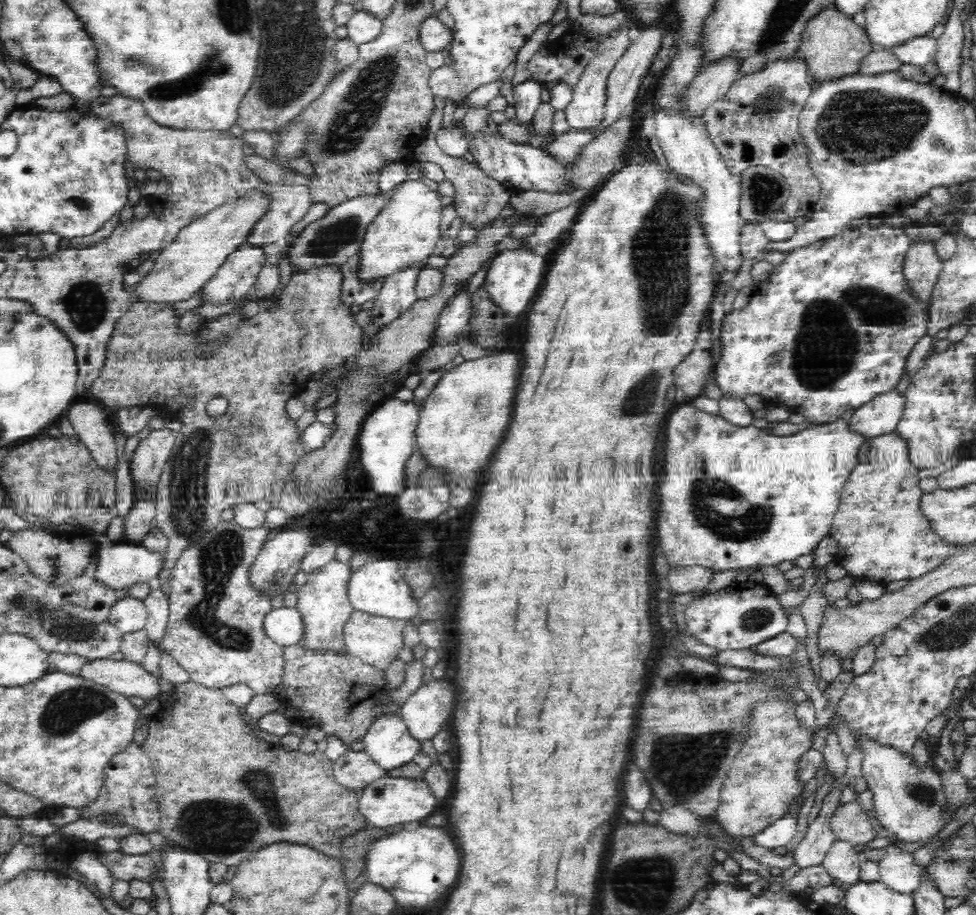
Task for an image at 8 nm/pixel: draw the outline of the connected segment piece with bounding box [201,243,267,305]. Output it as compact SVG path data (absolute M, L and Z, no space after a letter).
M242 244L202 288L204 302L216 305L238 302L250 294L252 284L266 262L262 247Z

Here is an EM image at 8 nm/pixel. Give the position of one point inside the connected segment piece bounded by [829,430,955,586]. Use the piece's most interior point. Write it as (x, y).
(883, 536)

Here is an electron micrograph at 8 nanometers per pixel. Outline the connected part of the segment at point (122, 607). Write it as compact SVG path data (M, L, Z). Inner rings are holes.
M130 596L118 599L109 610L109 619L123 635L145 630L147 608L143 601Z

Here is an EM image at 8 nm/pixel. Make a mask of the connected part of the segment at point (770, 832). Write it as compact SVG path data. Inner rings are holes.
M800 804L796 808L792 808L792 812L782 816L781 820L768 826L760 834L756 834L751 840L754 840L758 846L764 846L770 850L786 846L797 834L798 812L800 812Z

